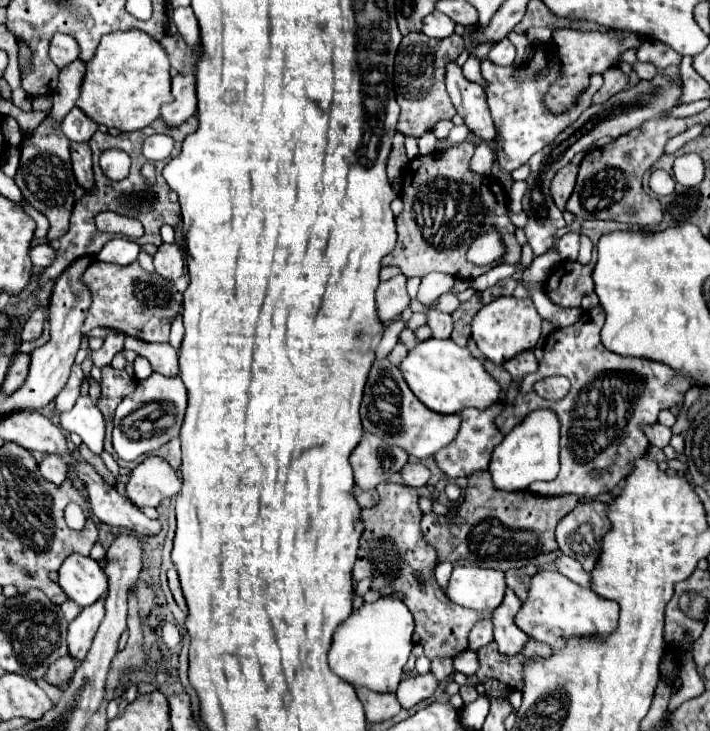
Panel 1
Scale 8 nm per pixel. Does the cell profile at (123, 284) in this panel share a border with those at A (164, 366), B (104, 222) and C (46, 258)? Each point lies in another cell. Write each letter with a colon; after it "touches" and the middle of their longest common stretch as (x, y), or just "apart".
A: touches (144, 340)
B: apart
C: apart

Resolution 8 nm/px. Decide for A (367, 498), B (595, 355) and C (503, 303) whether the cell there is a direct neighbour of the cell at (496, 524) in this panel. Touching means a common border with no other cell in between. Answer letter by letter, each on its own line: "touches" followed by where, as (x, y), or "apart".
A: apart
B: touches (552, 495)
C: apart

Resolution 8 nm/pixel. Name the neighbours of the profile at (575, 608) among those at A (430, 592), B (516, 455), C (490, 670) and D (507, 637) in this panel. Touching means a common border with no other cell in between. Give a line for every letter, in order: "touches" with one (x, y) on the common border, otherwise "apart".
A: apart
B: apart
C: touches (542, 642)
D: touches (517, 624)

